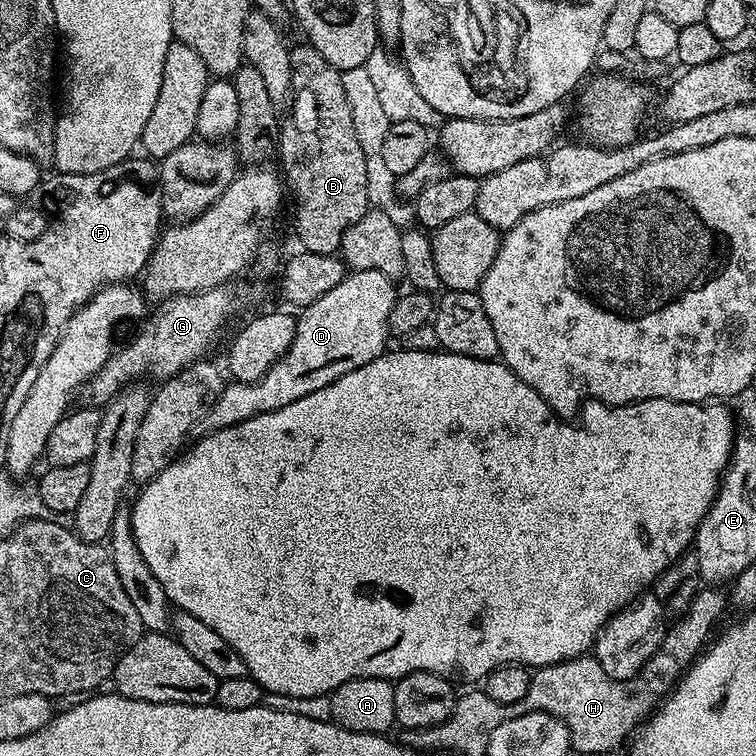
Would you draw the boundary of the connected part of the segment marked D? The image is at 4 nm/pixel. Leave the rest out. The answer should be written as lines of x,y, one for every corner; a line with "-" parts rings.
352,270
345,275
334,290
322,294
318,302
299,313
296,322
296,337
286,354
262,378
249,384
225,383
222,394
205,411
202,424
205,429
229,428
238,422
246,422
258,414
282,410
314,390
322,390
330,382
366,366
385,351
384,343
390,340
388,319
398,295
392,289
393,277
378,270

